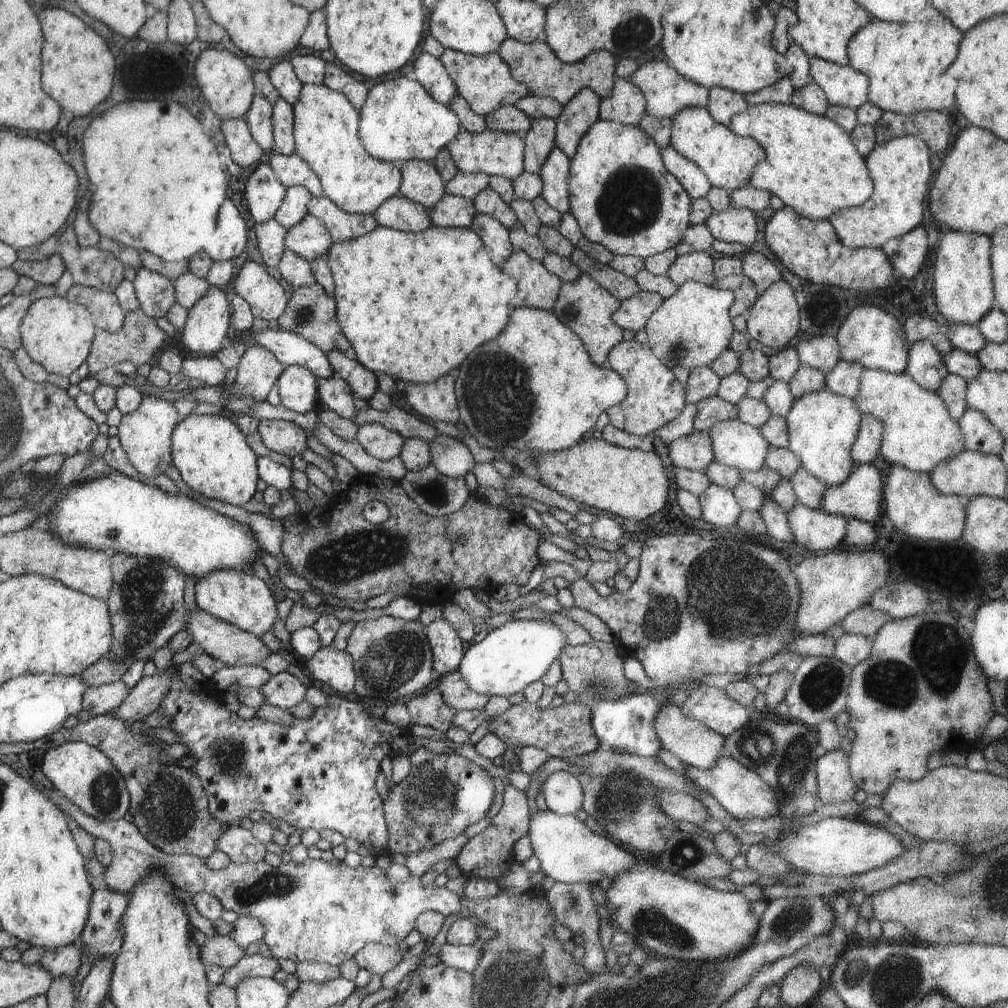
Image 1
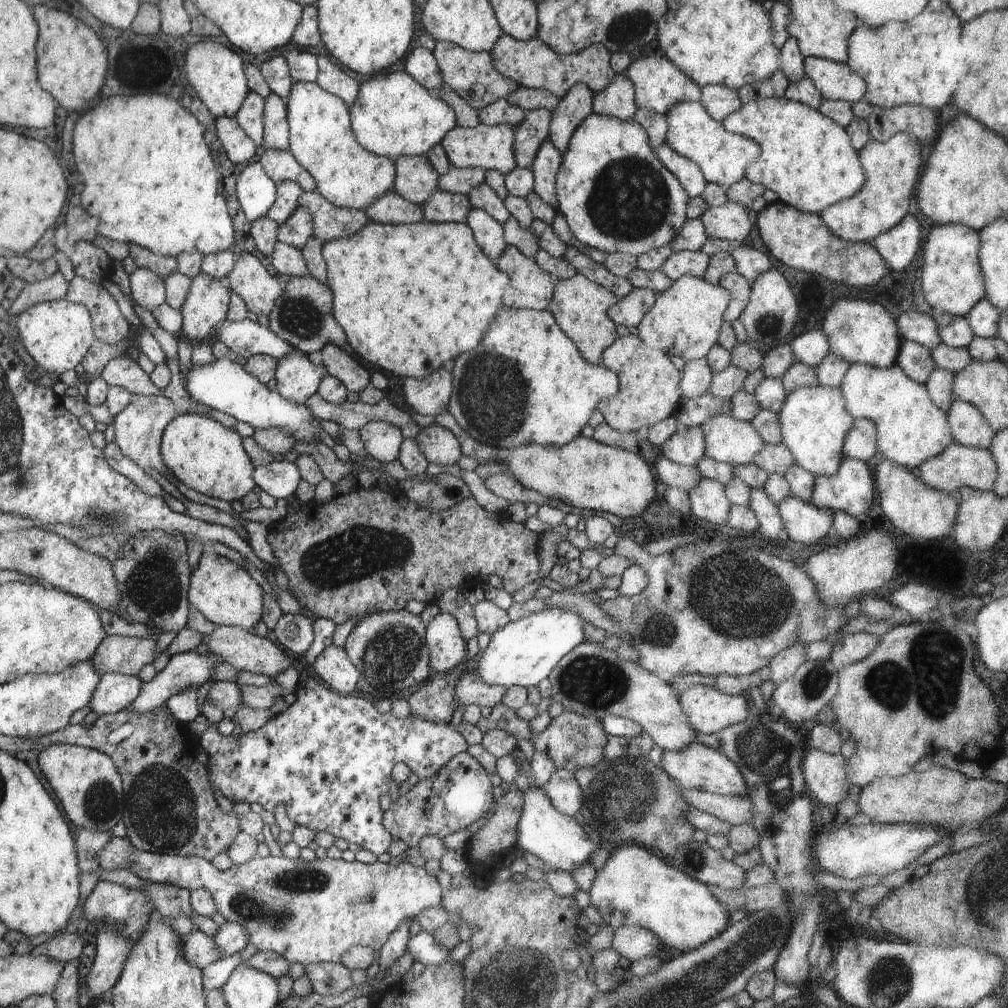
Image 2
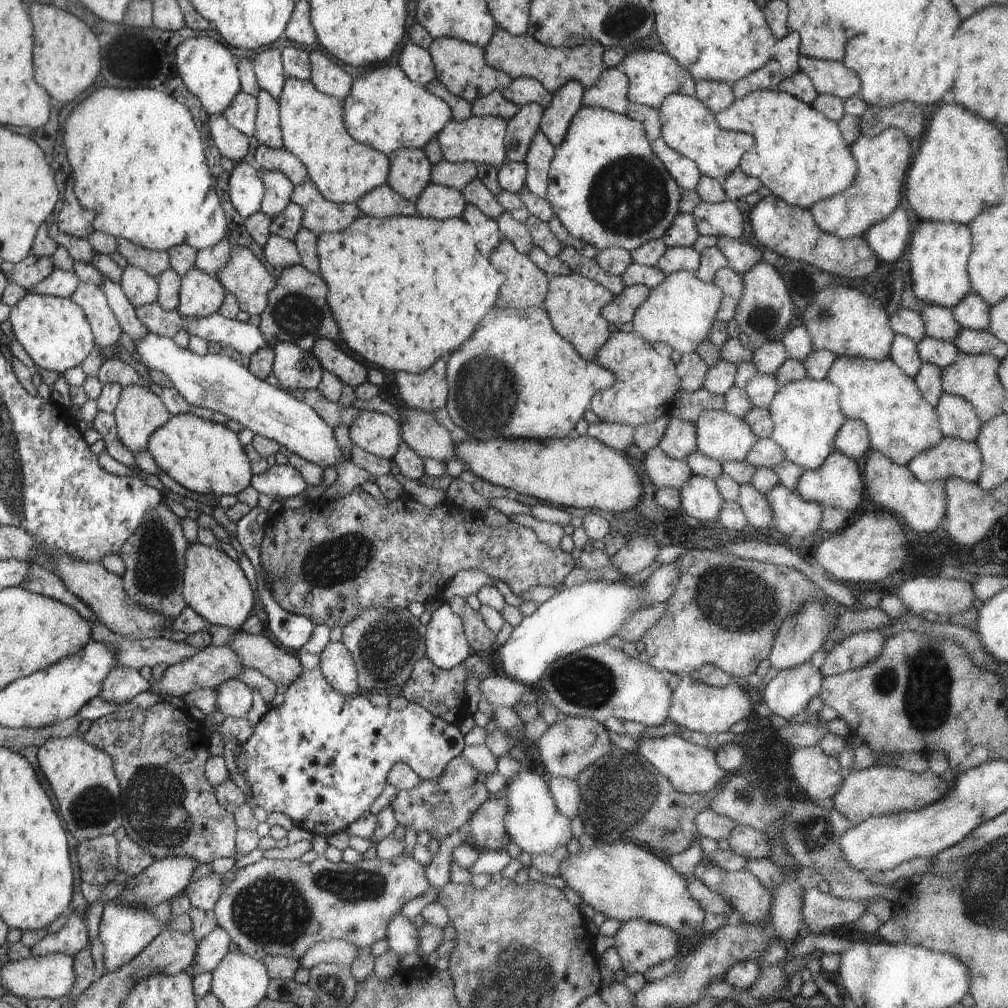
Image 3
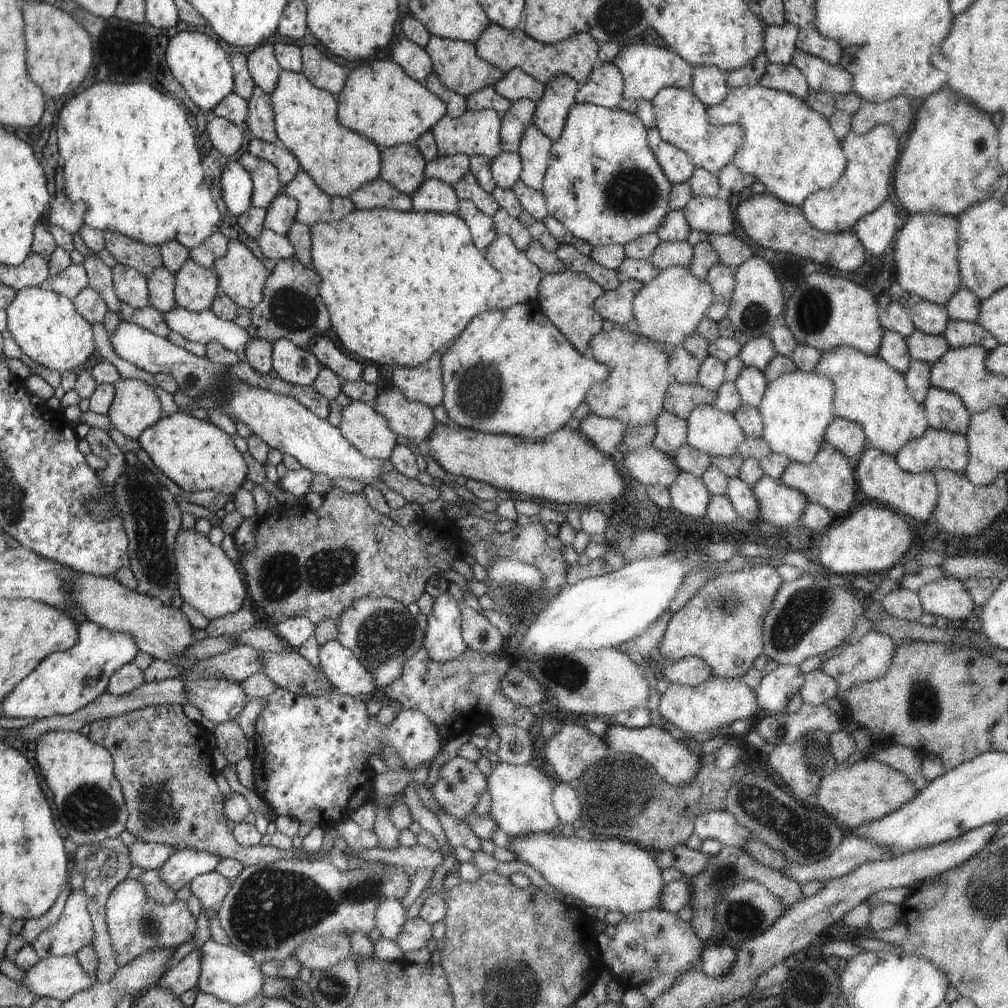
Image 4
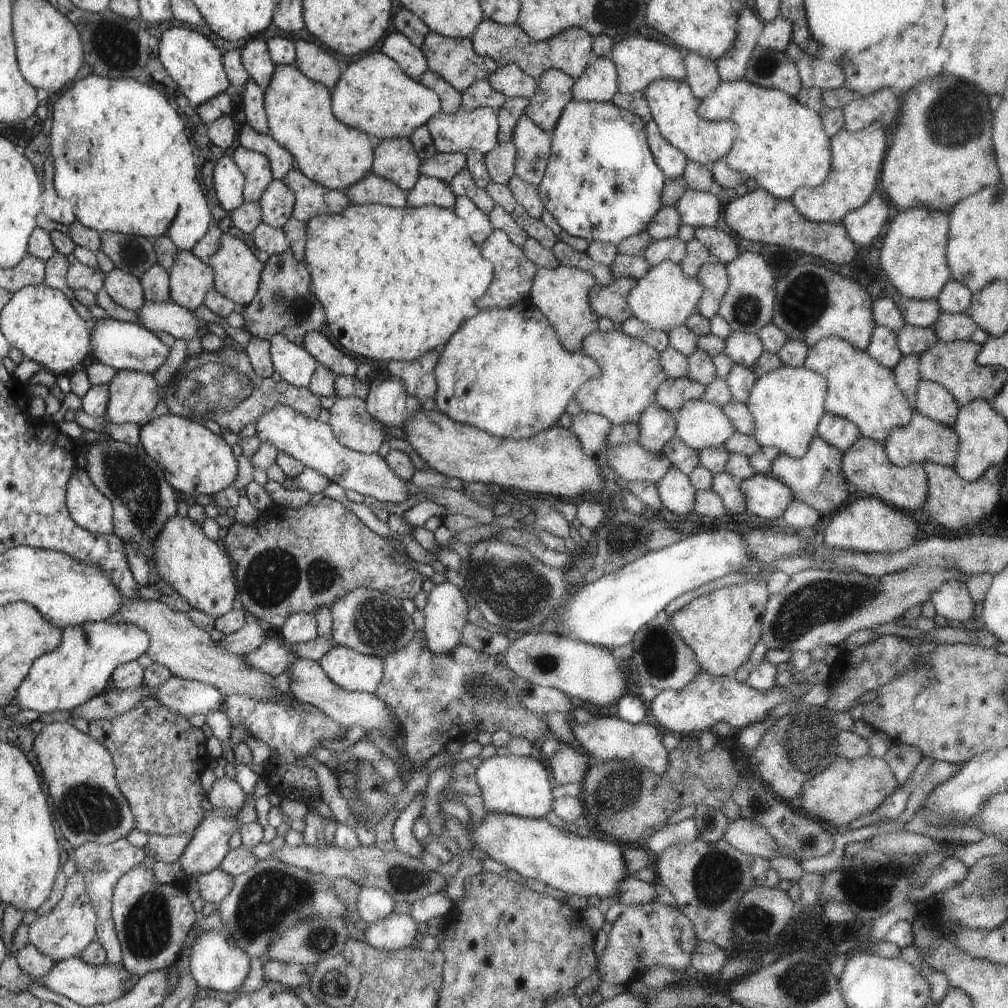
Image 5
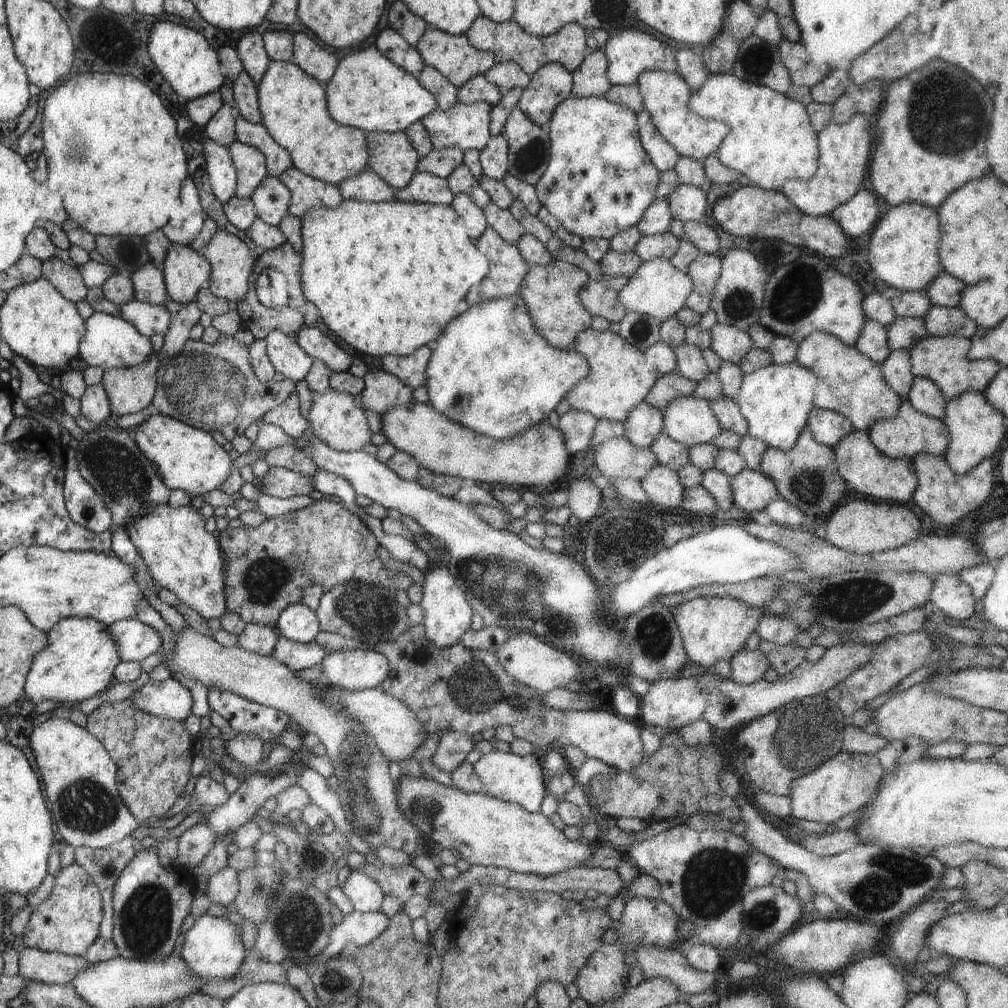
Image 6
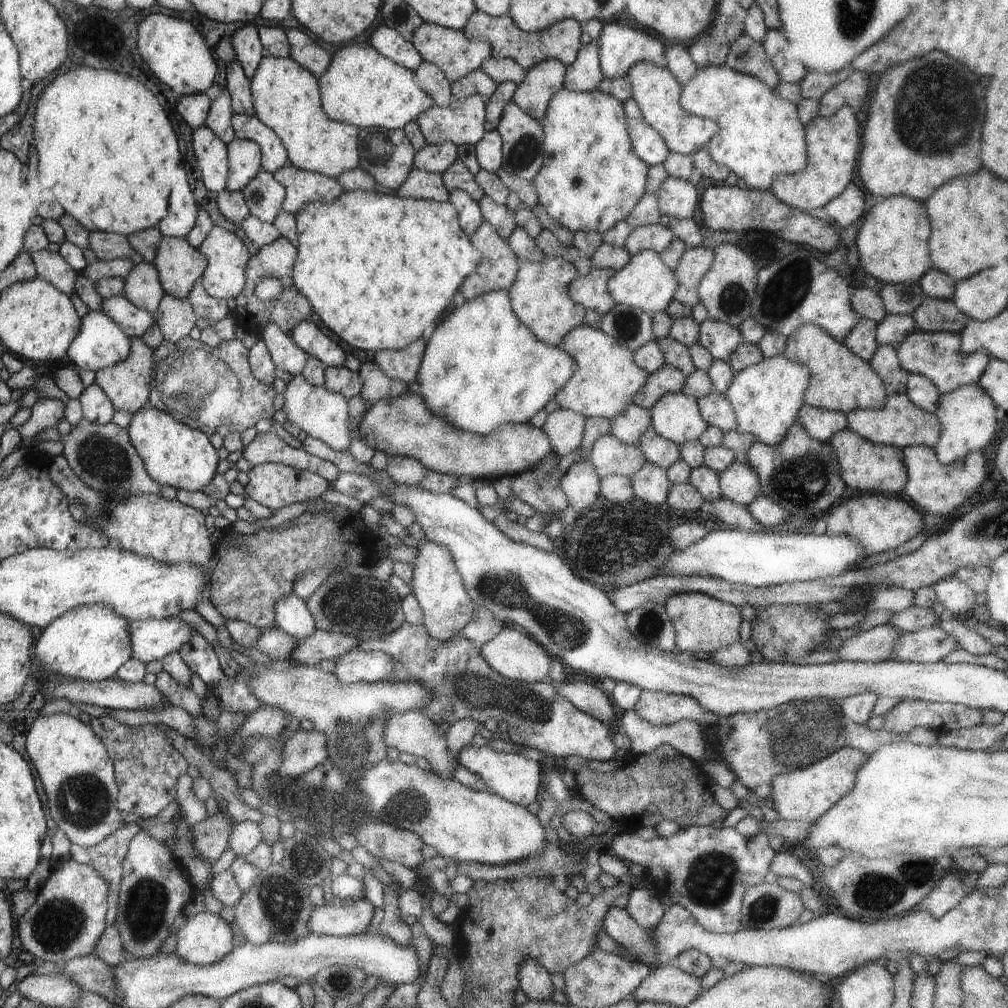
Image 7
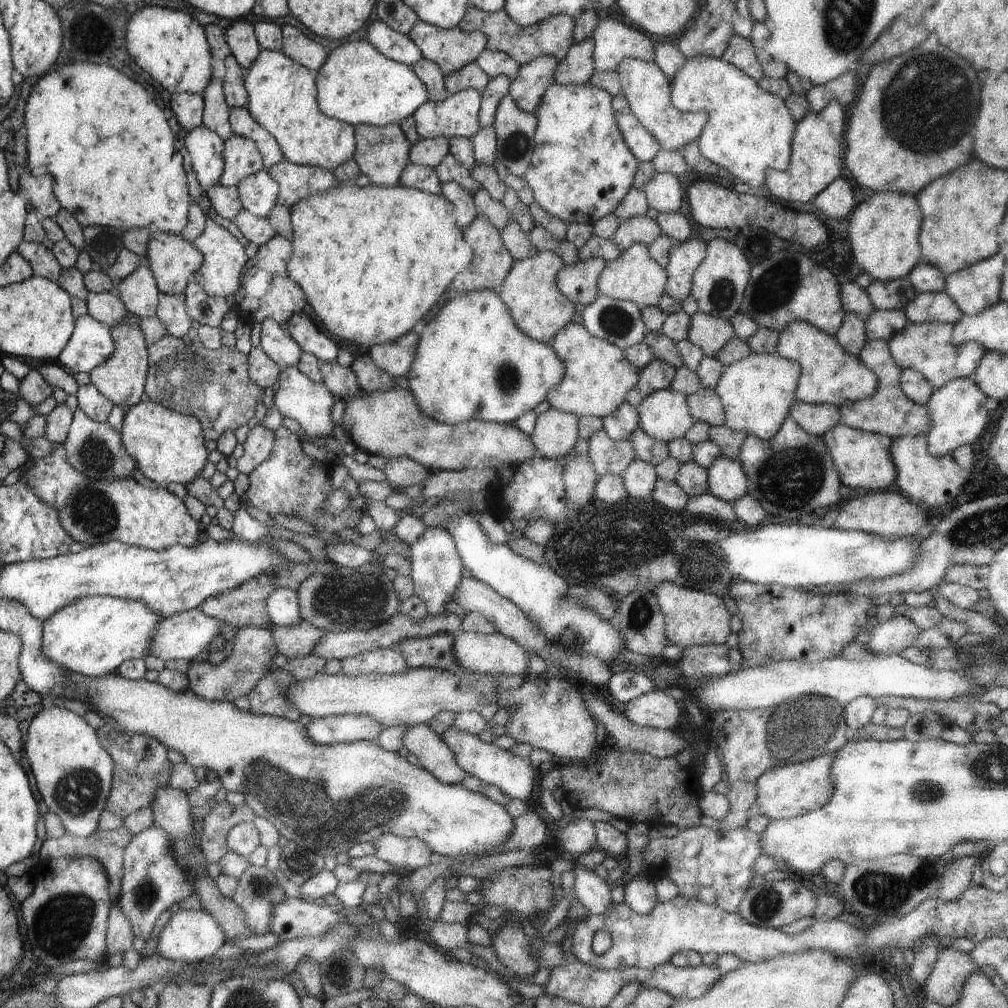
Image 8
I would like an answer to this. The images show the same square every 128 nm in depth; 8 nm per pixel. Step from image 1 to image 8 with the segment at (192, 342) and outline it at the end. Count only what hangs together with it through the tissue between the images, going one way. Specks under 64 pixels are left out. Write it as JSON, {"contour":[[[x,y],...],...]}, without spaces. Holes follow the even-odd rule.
{"contour":[[[159,231],[151,234],[145,258],[158,290],[166,295],[185,293],[194,272],[205,262],[196,245],[180,235]]]}

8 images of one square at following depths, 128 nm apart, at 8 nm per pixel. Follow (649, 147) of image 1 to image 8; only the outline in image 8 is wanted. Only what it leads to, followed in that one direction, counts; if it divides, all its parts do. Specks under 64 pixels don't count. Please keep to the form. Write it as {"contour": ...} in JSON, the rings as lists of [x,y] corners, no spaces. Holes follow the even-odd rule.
{"contour":[[[589,82],[580,86],[552,84],[542,96],[542,104],[535,115],[538,118],[536,148],[533,162],[524,178],[528,182],[536,203],[543,209],[569,224],[591,225],[602,216],[609,215],[624,200],[632,188],[640,161],[624,142],[612,108],[612,95],[606,89],[592,86]]]}

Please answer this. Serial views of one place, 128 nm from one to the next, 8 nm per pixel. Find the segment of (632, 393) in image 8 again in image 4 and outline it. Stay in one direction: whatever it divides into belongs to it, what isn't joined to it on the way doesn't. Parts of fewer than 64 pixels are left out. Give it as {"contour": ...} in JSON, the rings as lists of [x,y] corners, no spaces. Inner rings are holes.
{"contour":[[[674,384],[666,392],[665,411],[682,419],[688,419],[690,412],[698,406],[714,406],[717,392],[710,391],[700,384]]]}

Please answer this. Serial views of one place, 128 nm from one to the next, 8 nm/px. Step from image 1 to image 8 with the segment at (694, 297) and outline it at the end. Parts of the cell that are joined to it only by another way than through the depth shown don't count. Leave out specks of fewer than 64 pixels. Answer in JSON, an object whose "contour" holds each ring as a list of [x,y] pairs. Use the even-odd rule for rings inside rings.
{"contour":[[[634,243],[621,251],[616,260],[608,261],[597,280],[599,294],[616,300],[630,301],[639,307],[658,306],[660,297],[665,293],[669,275],[658,261],[653,259],[649,247],[642,243]]]}

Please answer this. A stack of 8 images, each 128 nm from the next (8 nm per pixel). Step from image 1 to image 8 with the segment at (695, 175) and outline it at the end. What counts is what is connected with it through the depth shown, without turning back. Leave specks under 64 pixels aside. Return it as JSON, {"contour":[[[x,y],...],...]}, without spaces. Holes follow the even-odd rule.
{"contour":[[[620,93],[614,97],[614,112],[618,112],[618,128],[622,128],[622,136],[626,136],[626,144],[633,155],[641,161],[651,161],[661,148],[657,137],[641,124],[634,116],[626,97]]]}

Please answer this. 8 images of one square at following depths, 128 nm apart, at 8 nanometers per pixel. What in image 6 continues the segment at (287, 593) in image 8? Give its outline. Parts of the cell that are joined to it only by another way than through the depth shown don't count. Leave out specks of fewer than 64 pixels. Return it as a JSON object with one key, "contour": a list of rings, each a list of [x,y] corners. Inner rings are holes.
{"contour":[[[290,604],[277,622],[278,630],[290,641],[308,644],[321,632],[318,616],[306,604]]]}

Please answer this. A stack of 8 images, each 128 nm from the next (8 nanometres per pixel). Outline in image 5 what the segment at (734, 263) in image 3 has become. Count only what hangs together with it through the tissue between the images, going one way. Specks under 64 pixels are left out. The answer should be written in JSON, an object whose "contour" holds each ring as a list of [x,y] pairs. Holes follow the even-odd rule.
{"contour":[[[696,228],[694,238],[702,242],[713,259],[728,264],[740,254],[734,236],[722,232],[719,228]]]}

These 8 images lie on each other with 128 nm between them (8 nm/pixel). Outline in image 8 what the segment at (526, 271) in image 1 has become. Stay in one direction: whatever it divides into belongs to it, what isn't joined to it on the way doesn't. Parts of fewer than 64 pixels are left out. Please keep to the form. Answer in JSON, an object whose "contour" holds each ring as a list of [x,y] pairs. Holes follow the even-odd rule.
{"contour":[[[478,215],[477,219],[464,231],[465,241],[472,246],[474,250],[474,260],[467,271],[458,274],[454,278],[452,288],[456,292],[474,292],[478,290],[492,290],[500,292],[504,280],[508,278],[510,270],[514,266],[513,254],[505,248],[501,238],[501,232],[489,221],[486,216]]]}

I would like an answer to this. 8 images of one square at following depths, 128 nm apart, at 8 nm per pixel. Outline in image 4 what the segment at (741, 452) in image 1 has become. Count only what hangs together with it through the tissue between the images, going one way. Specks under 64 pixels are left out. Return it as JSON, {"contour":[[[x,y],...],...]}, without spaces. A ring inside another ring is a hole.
{"contour":[[[698,406],[688,416],[688,445],[709,456],[728,458],[746,440],[745,430],[733,414],[714,406]]]}

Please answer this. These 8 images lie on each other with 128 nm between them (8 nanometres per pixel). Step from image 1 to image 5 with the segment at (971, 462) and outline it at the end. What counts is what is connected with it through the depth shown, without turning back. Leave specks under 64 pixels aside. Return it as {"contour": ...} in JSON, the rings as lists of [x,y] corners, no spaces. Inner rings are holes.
{"contour":[[[915,410],[914,418],[910,420],[910,426],[894,428],[894,432],[882,444],[885,446],[889,460],[899,467],[926,464],[926,462],[950,466],[958,458],[957,447],[960,444],[960,440],[958,440],[958,434],[956,434],[954,428],[938,424],[937,421],[930,420],[929,417],[923,416]]]}

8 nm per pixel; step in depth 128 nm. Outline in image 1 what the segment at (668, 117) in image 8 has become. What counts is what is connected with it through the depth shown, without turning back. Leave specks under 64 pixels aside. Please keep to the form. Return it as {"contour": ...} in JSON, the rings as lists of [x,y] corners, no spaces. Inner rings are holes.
{"contour":[[[686,107],[672,118],[670,146],[694,161],[714,187],[729,191],[744,188],[752,178],[754,167],[765,159],[765,149],[753,138],[738,136],[728,126],[716,122],[706,107]]]}

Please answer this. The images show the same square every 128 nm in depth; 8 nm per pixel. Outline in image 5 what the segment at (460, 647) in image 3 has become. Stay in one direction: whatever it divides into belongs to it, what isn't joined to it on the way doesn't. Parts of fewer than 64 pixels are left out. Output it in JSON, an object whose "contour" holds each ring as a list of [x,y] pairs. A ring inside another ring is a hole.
{"contour":[[[450,582],[436,584],[428,592],[428,603],[423,614],[425,641],[433,653],[446,655],[461,644],[468,604],[458,586]]]}

